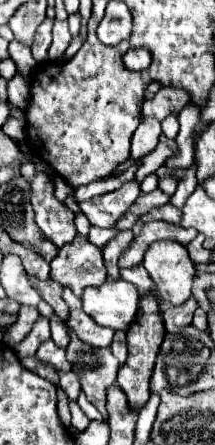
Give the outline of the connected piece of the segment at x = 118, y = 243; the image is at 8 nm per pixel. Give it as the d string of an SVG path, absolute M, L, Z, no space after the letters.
M126 230L126 232L118 232L118 236L114 236L104 248L102 248L102 254L104 254L104 262L106 262L106 270L108 270L108 278L110 280L118 280L120 274L118 274L118 258L120 254L126 250L126 246L132 242L134 234L132 230Z

